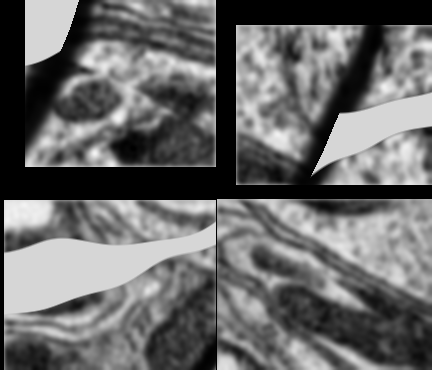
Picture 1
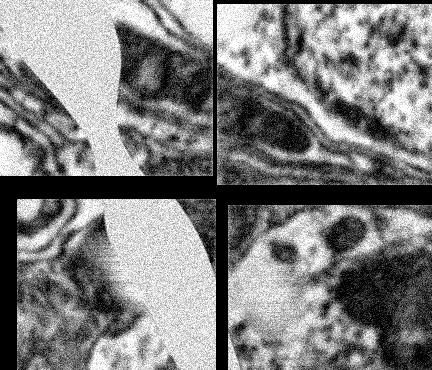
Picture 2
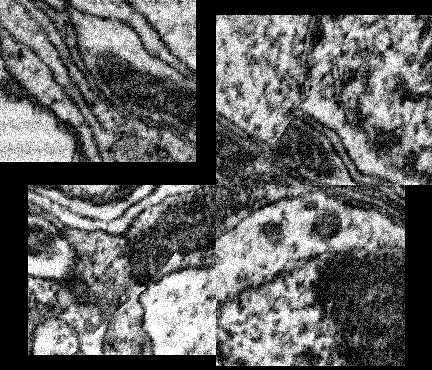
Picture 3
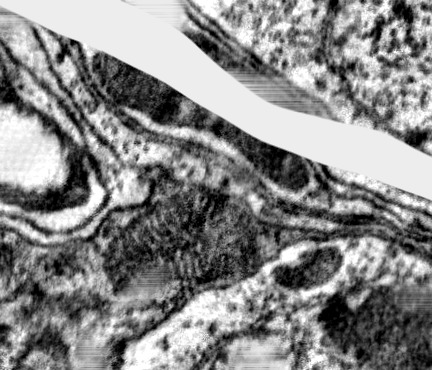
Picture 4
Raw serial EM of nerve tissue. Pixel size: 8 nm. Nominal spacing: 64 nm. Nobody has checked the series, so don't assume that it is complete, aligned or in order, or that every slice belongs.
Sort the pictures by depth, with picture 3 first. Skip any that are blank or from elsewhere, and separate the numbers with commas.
3, 2, 4, 1

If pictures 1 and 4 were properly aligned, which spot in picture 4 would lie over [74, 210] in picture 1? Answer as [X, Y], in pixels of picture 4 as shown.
[71, 157]

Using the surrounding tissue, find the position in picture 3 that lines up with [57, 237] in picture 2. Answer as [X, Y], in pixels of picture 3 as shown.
[125, 203]

